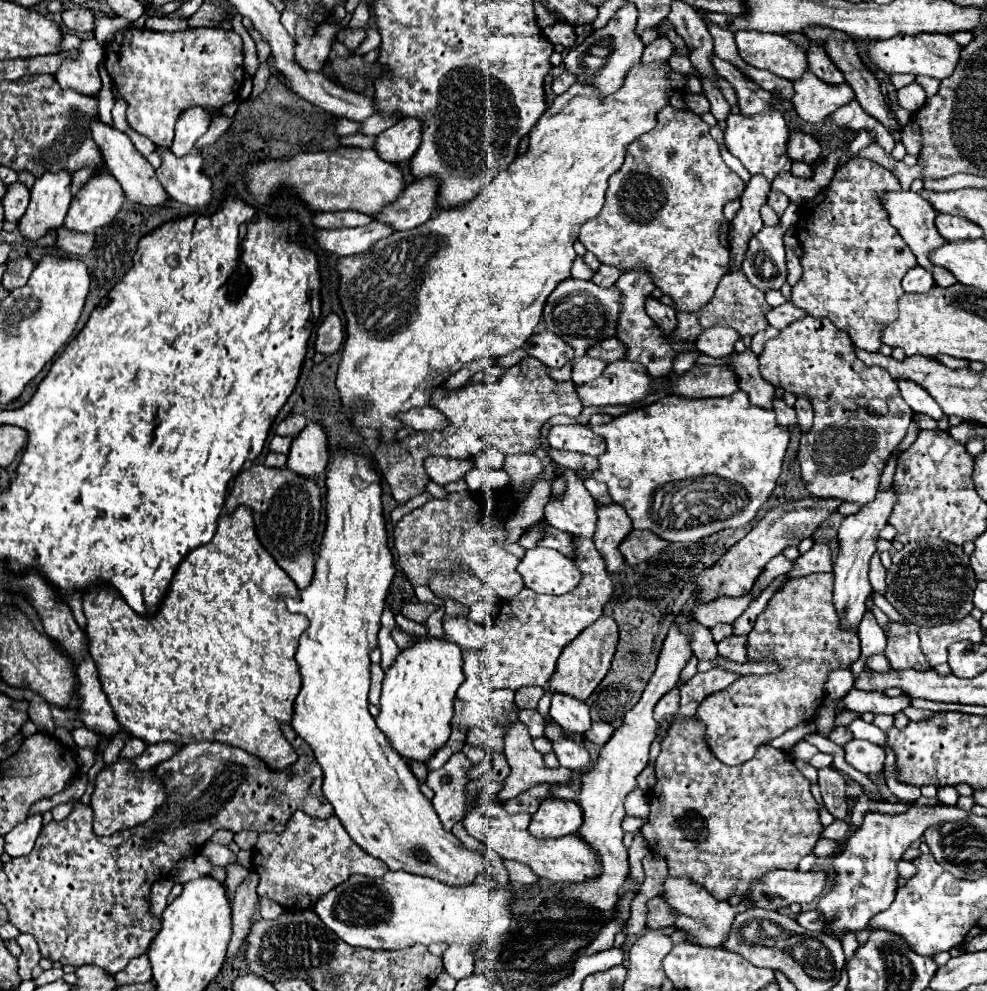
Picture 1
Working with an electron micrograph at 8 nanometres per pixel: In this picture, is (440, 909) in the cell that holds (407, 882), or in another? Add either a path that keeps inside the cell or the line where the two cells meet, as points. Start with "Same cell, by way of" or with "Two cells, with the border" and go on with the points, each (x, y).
Same cell, by way of (422, 899)

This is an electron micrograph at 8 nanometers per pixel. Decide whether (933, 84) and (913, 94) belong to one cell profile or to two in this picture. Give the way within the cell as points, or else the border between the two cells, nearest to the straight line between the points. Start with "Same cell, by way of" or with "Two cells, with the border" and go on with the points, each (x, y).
Two cells, with the border (915, 81), (922, 85), (927, 100)

